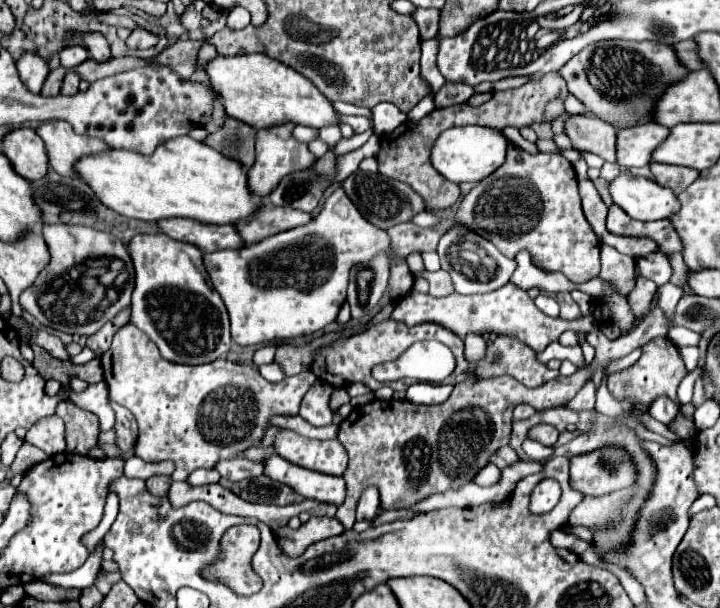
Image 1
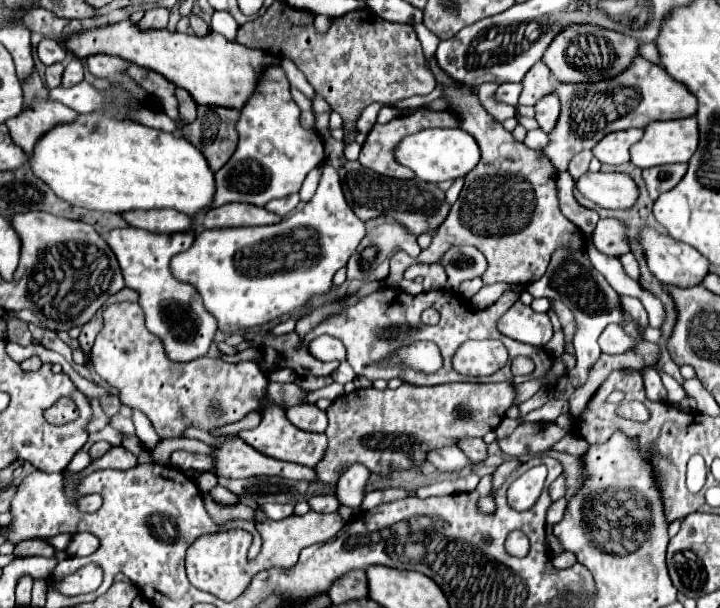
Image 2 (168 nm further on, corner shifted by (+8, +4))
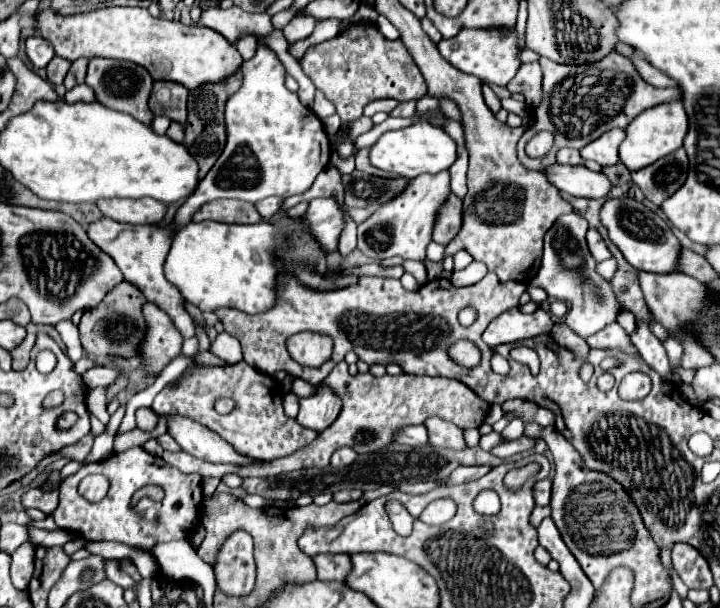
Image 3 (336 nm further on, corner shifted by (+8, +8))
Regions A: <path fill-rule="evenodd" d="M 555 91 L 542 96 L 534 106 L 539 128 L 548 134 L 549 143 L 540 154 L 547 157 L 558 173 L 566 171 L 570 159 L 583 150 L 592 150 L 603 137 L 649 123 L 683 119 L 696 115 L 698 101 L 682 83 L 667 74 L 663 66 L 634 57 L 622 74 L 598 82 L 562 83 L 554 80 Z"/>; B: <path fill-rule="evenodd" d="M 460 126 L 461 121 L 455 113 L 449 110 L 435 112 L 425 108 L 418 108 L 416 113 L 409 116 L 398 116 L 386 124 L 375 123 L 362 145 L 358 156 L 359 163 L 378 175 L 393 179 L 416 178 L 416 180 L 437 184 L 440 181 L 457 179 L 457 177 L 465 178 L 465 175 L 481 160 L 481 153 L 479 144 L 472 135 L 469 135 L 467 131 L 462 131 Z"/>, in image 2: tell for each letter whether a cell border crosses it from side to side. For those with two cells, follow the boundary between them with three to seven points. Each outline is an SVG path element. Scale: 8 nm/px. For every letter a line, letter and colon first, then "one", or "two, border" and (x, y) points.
A: two, border (553, 92), (557, 95), (559, 101), (559, 112), (557, 121), (548, 134)
B: two, border (459, 128), (423, 128), (407, 134), (394, 147), (394, 158), (406, 166), (414, 177)

